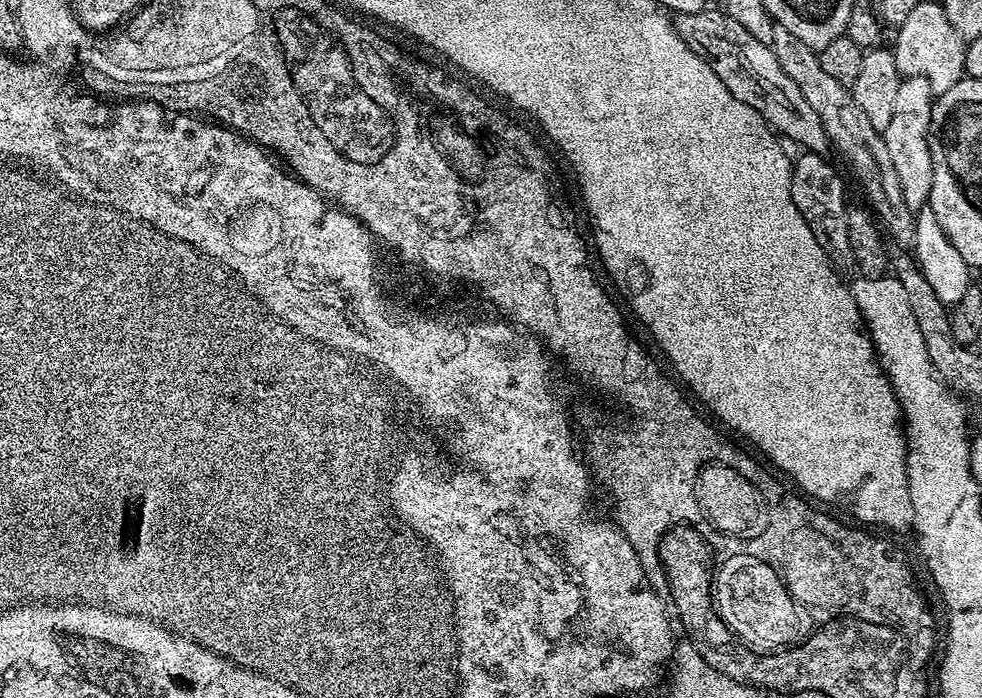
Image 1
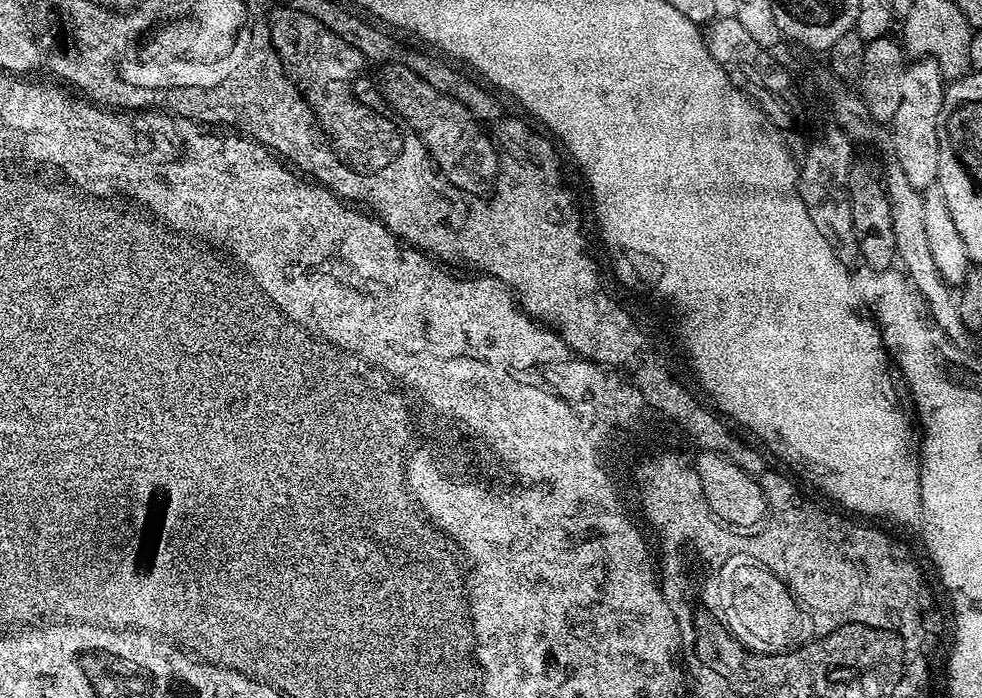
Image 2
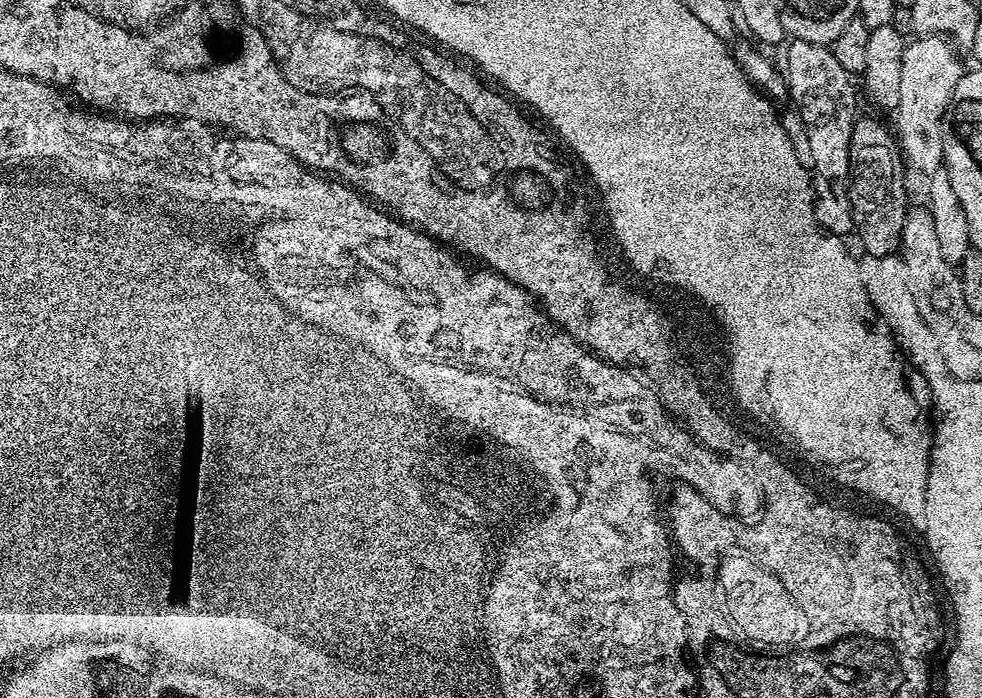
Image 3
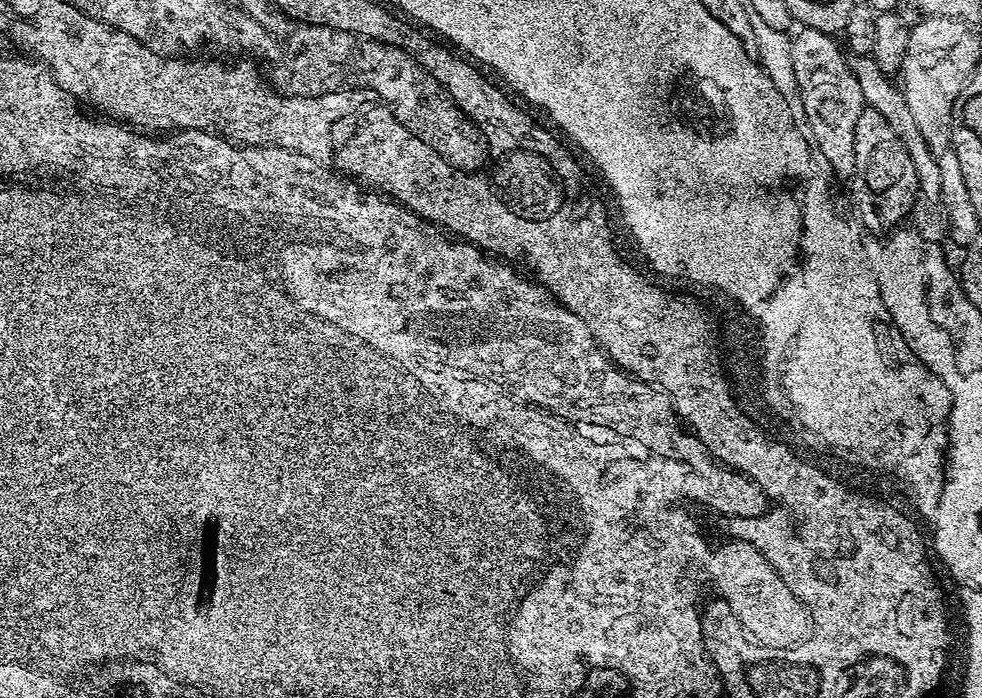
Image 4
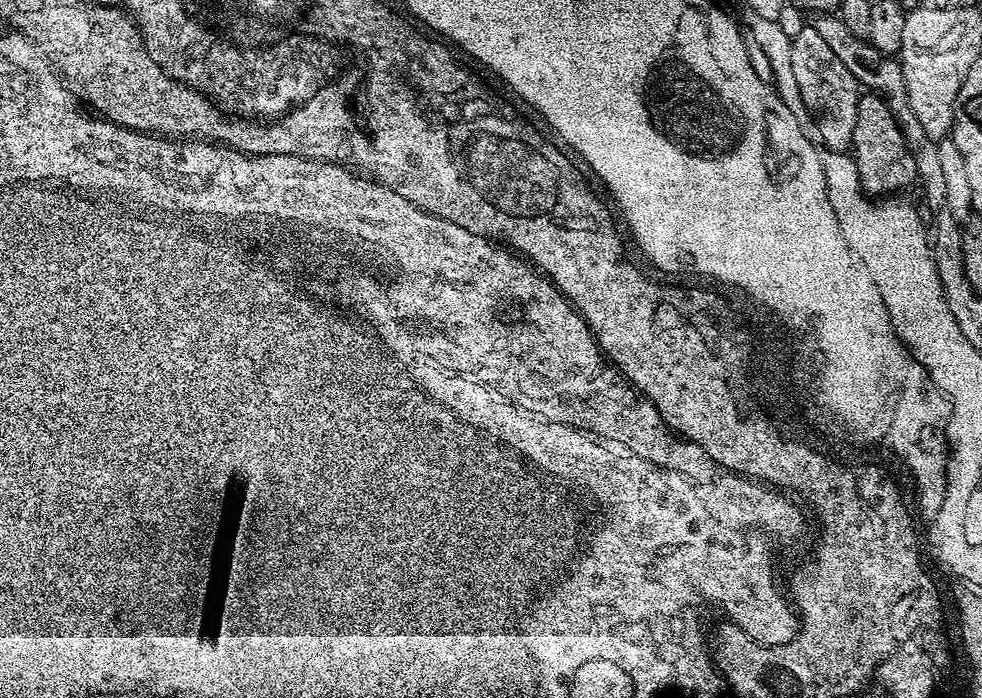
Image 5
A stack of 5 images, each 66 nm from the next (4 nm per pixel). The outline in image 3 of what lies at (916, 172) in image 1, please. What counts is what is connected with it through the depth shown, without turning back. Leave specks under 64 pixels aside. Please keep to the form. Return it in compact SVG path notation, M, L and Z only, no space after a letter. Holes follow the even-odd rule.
M924 34L907 45L902 54L901 97L894 111L894 135L907 167L931 174L941 171L944 162L944 113L962 75L960 60L943 35Z

